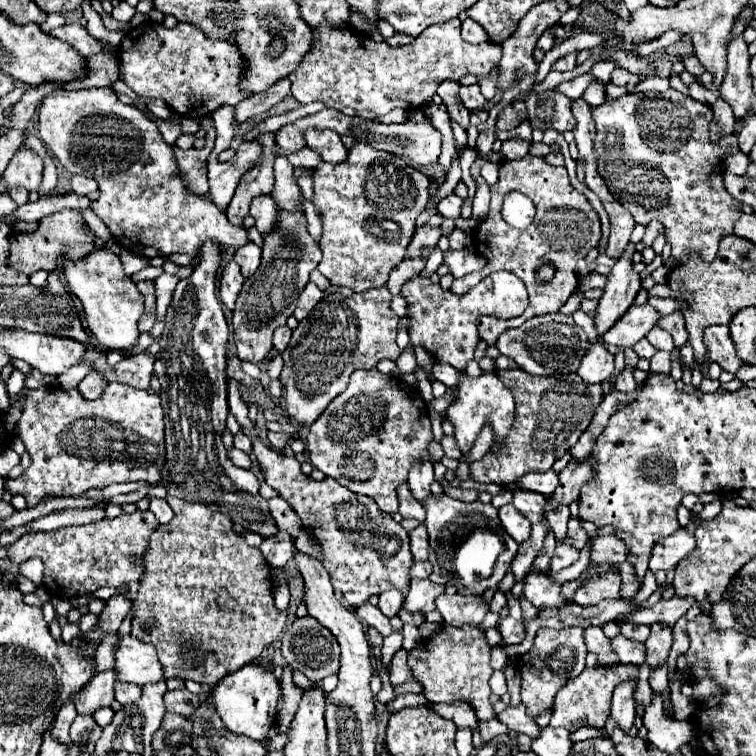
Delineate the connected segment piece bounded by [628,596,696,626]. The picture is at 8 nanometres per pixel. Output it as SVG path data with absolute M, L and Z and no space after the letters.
M672 596L670 600L660 600L660 602L654 604L652 608L644 608L644 610L634 612L632 616L628 616L628 620L640 622L640 624L664 622L664 624L672 626L672 624L674 624L680 616L684 616L694 604L696 604L696 600L692 600L690 596L686 596L686 598Z

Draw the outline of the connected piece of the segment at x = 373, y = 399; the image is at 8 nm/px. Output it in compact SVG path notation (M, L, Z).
M376 368L356 370L356 374L352 374L348 382L348 388L340 396L336 396L336 400L310 426L308 456L314 468L338 480L348 490L374 498L378 508L384 510L386 514L394 514L398 512L396 488L400 482L406 482L408 470L414 462L430 460L428 454L430 440L432 440L432 426L428 418L428 408L418 388L408 386L400 376L386 376Z

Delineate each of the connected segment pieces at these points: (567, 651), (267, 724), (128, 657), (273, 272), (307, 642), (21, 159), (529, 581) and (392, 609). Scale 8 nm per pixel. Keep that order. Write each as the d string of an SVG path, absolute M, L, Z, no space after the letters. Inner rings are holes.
M574 626L568 630L560 630L556 634L556 650L552 650L550 656L542 656L538 652L528 652L520 658L520 662L528 662L524 672L522 672L522 704L526 706L526 714L528 716L538 716L540 712L552 708L554 696L556 692L570 680L580 676L580 672L584 670L584 662L586 662L586 644L584 644L584 630Z
M248 664L228 678L222 678L216 688L210 692L210 704L216 708L226 728L234 734L242 734L254 738L256 742L264 742L268 738L268 730L276 720L276 704L280 696L280 682L272 670L266 670L258 664Z
M132 636L120 638L114 654L114 670L120 682L132 682L138 686L160 682L164 678L156 650L148 644L140 644Z
M278 206L276 228L264 236L260 266L256 274L252 274L252 278L246 278L236 302L236 310L232 314L234 342L240 360L252 364L266 362L266 356L272 350L274 330L286 324L286 318L294 312L300 290L304 290L304 286L308 284L310 272L318 266L320 256L322 254L318 242L314 242L314 238L306 230L306 218L302 210L288 212Z
M304 616L294 620L290 628L282 634L282 656L284 660L298 672L302 672L312 682L322 682L326 676L338 674L340 668L340 646L320 622L316 622L312 616Z
M18 150L8 164L2 180L6 182L8 190L12 190L12 186L38 190L42 182L42 158L32 150Z
M528 574L524 578L524 596L536 606L560 606L566 600L560 594L560 584L554 584L548 574Z
M390 590L390 592L380 594L378 608L380 608L380 612L382 612L384 616L392 618L392 616L396 616L396 614L398 614L398 610L400 610L402 602L404 602L404 596L402 596L398 590Z

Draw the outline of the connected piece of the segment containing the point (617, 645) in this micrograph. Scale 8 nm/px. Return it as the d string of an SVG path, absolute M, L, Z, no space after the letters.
M620 634L612 640L612 648L618 654L620 662L644 662L646 660L646 646L642 642L624 640Z

